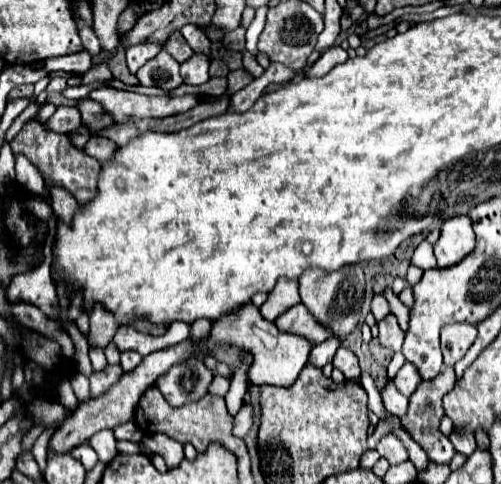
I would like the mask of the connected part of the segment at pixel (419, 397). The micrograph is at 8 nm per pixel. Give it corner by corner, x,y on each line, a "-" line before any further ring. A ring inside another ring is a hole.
443,368
443,372
439,372
439,376
435,376
433,380
423,380
419,384
419,388
413,392
413,404
409,406
409,412
400,418
403,428
415,438
415,442
427,452
429,460
433,462
451,462
451,458
455,456
455,448
449,440
449,436
441,434
437,428
437,420
443,418
441,412
441,396
445,396
445,392
449,392
449,388
453,388
455,384
455,370
453,368

